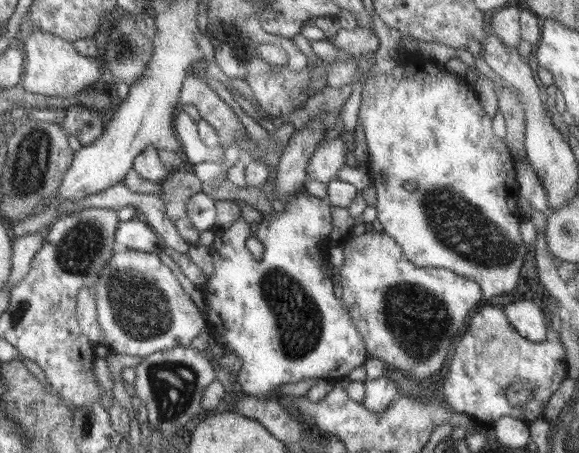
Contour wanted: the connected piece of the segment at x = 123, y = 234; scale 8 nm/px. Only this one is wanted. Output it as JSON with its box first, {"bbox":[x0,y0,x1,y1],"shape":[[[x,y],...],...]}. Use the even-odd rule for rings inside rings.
{"bbox":[116,217,164,254],"shape":[[[134,217],[122,221],[116,231],[116,241],[134,251],[144,251],[157,254],[162,250],[164,242],[151,228],[145,217]]]}

